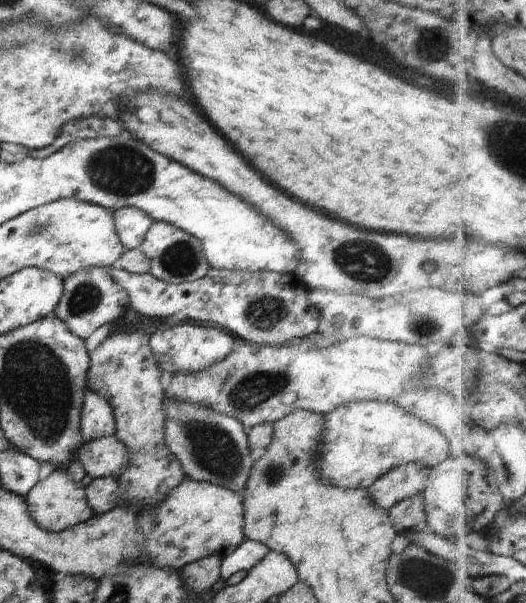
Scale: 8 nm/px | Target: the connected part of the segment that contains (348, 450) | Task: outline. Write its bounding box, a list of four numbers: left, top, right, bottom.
[318,402,449,488]

